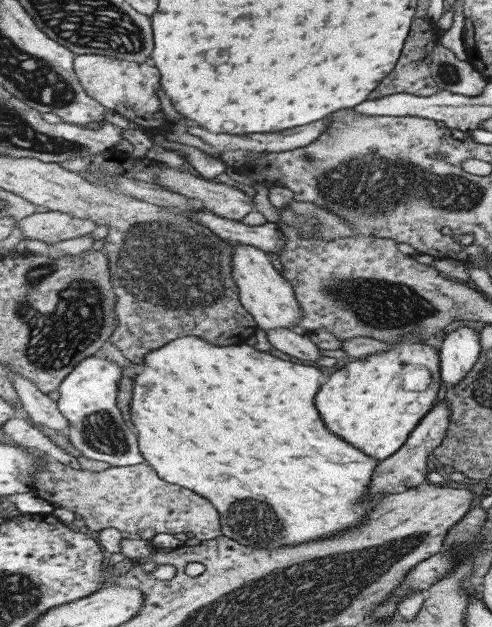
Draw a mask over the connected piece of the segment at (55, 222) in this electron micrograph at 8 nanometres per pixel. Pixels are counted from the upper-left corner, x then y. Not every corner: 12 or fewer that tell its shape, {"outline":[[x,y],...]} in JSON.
{"outline":[[60,211],[19,221],[25,238],[52,244],[89,235],[91,219]]}

